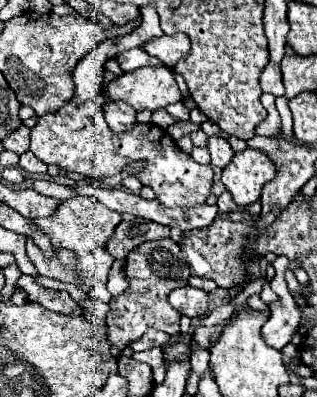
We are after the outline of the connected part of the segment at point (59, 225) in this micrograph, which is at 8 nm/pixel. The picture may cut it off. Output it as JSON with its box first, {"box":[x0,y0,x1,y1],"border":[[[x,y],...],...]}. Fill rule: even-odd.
{"box":[27,196,121,305],"border":[[[91,196],[71,198],[71,200],[67,200],[67,202],[61,204],[61,208],[59,208],[59,212],[55,216],[37,218],[35,224],[51,240],[53,252],[57,252],[59,248],[65,248],[65,250],[75,252],[77,266],[67,272],[67,268],[59,260],[59,256],[45,258],[43,252],[37,248],[37,244],[31,238],[27,238],[27,256],[35,264],[35,268],[39,270],[41,276],[55,278],[55,280],[69,282],[69,284],[77,284],[77,286],[83,285],[88,289],[89,296],[93,296],[95,300],[101,300],[109,305],[112,295],[107,290],[106,283],[109,270],[111,270],[111,264],[113,264],[115,258],[107,252],[107,242],[113,236],[113,230],[117,228],[119,222],[121,222],[121,214],[109,210],[97,198],[91,198]]]}

